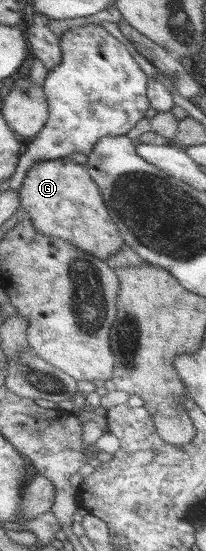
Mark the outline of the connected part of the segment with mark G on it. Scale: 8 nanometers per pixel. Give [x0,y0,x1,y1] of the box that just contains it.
[20,158,124,261]

